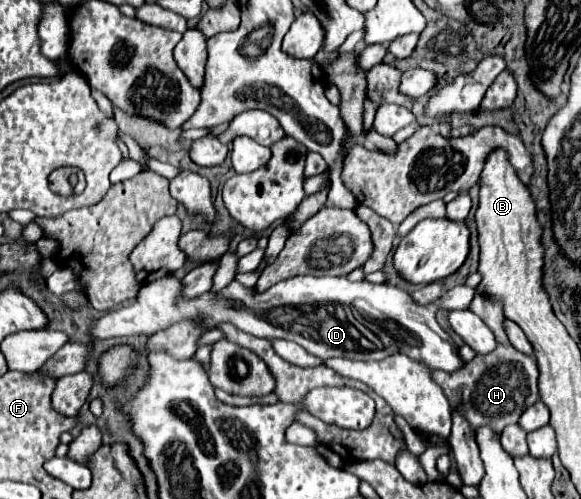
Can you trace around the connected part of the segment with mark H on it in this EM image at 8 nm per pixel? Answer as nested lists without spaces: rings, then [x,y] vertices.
[[[498,345],[494,353],[474,357],[470,363],[466,363],[466,369],[460,369],[458,373],[432,371],[432,377],[444,389],[452,409],[458,405],[474,429],[480,425],[490,425],[492,429],[502,431],[506,425],[516,423],[520,415],[540,399],[538,367],[534,357],[520,353],[512,345]]]

